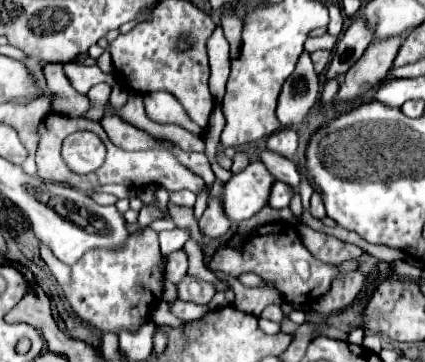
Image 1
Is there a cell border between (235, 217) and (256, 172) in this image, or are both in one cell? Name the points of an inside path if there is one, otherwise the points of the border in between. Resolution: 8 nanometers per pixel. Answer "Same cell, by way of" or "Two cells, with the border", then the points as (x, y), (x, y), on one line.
Same cell, by way of (248, 173), (253, 168)

